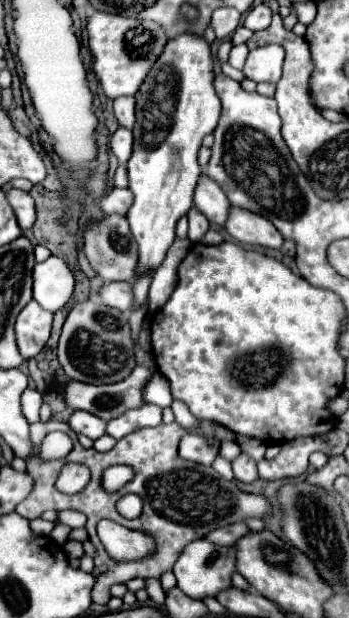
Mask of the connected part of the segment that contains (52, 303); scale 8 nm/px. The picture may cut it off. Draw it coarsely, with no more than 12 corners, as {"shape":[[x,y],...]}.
{"shape":[[59,256],[33,268],[33,298],[51,312],[69,302],[73,272]]}

